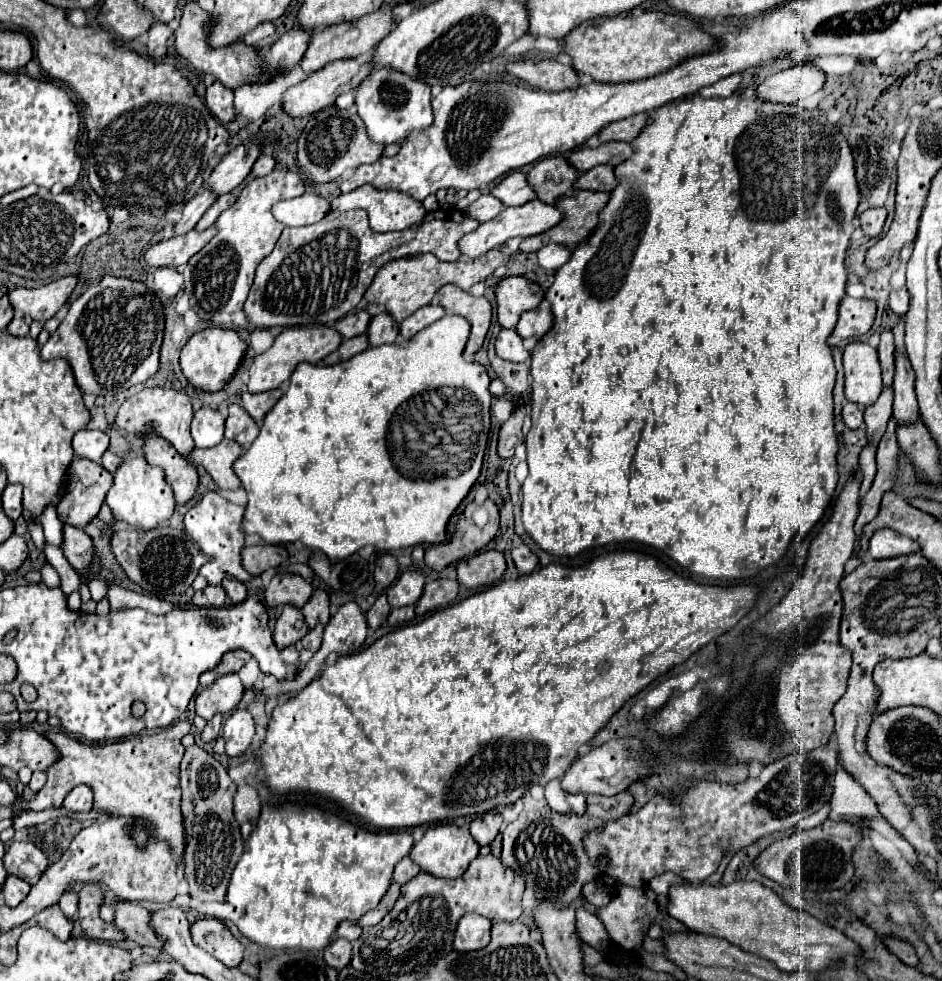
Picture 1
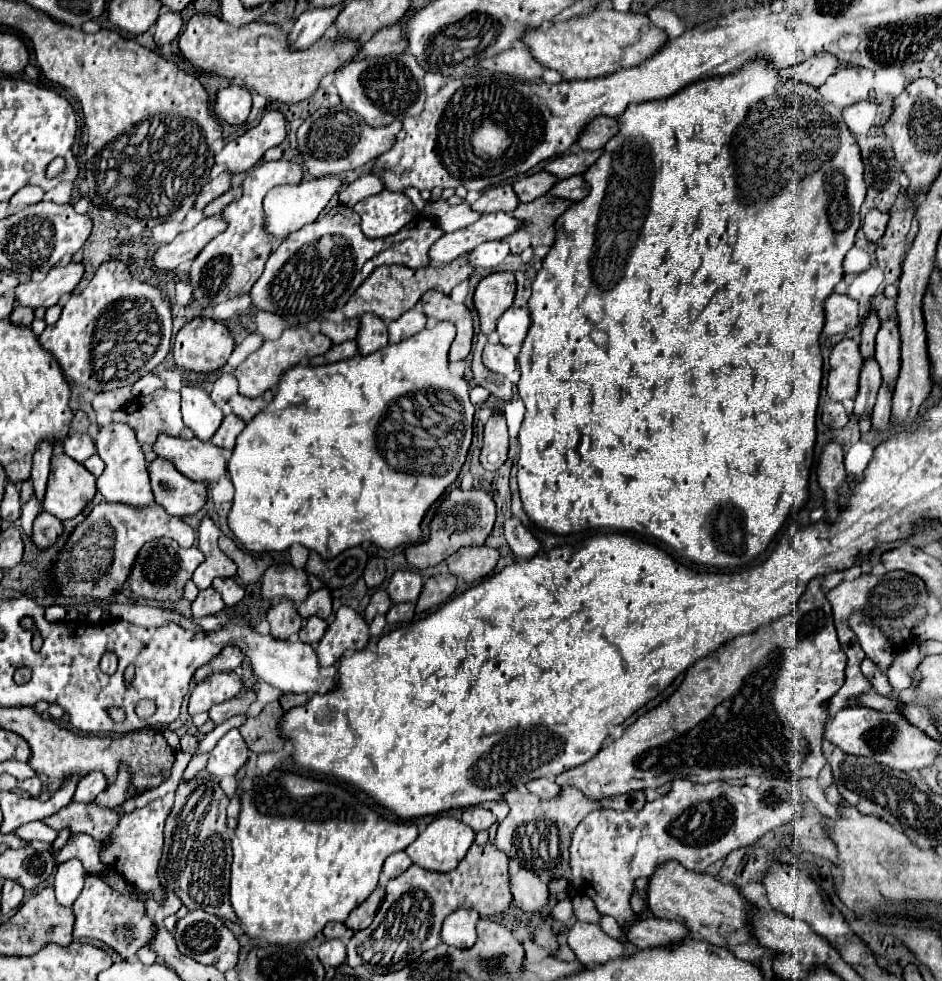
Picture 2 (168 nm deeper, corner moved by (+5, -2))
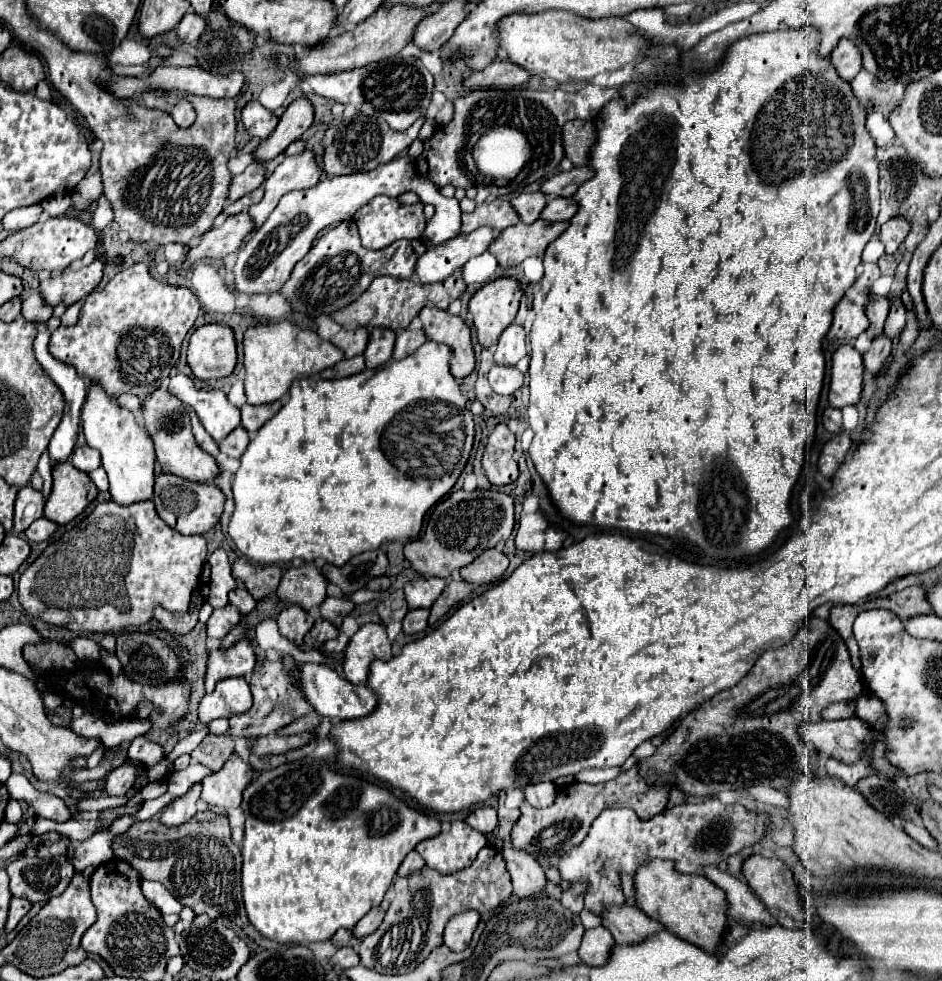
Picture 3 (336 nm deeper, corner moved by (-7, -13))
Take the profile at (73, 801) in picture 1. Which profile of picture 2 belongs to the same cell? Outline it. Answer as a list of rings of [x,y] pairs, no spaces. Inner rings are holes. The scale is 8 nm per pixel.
[[[95,770],[89,772],[81,778],[79,786],[77,786],[77,794],[75,794],[75,802],[93,802],[97,798],[99,792],[103,792],[107,788],[107,778],[103,772]]]

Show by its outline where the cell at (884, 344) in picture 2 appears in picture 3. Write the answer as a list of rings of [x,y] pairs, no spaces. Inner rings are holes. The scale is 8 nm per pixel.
[[[893,299],[891,311],[889,311],[889,319],[885,321],[885,335],[891,341],[895,341],[903,333],[905,325],[907,325],[907,309],[901,303],[901,299]]]

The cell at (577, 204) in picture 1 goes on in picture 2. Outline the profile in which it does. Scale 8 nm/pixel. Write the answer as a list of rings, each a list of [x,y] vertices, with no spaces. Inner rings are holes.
[[[547,194],[529,204],[519,204],[511,216],[521,220],[521,226],[505,238],[505,242],[511,246],[511,254],[521,254],[525,248],[537,246],[549,248],[555,238],[553,222],[569,206],[571,206],[569,200],[549,198]]]

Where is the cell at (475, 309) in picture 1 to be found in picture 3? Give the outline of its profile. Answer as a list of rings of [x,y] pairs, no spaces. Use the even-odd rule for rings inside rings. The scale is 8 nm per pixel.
[[[423,307],[419,313],[419,319],[423,321],[423,329],[427,333],[427,337],[431,337],[433,341],[445,343],[453,349],[453,359],[451,359],[451,373],[455,379],[463,379],[467,377],[473,369],[475,369],[475,353],[473,353],[473,343],[471,343],[471,327],[459,317],[459,315],[451,315],[449,311],[437,309],[437,307]]]

